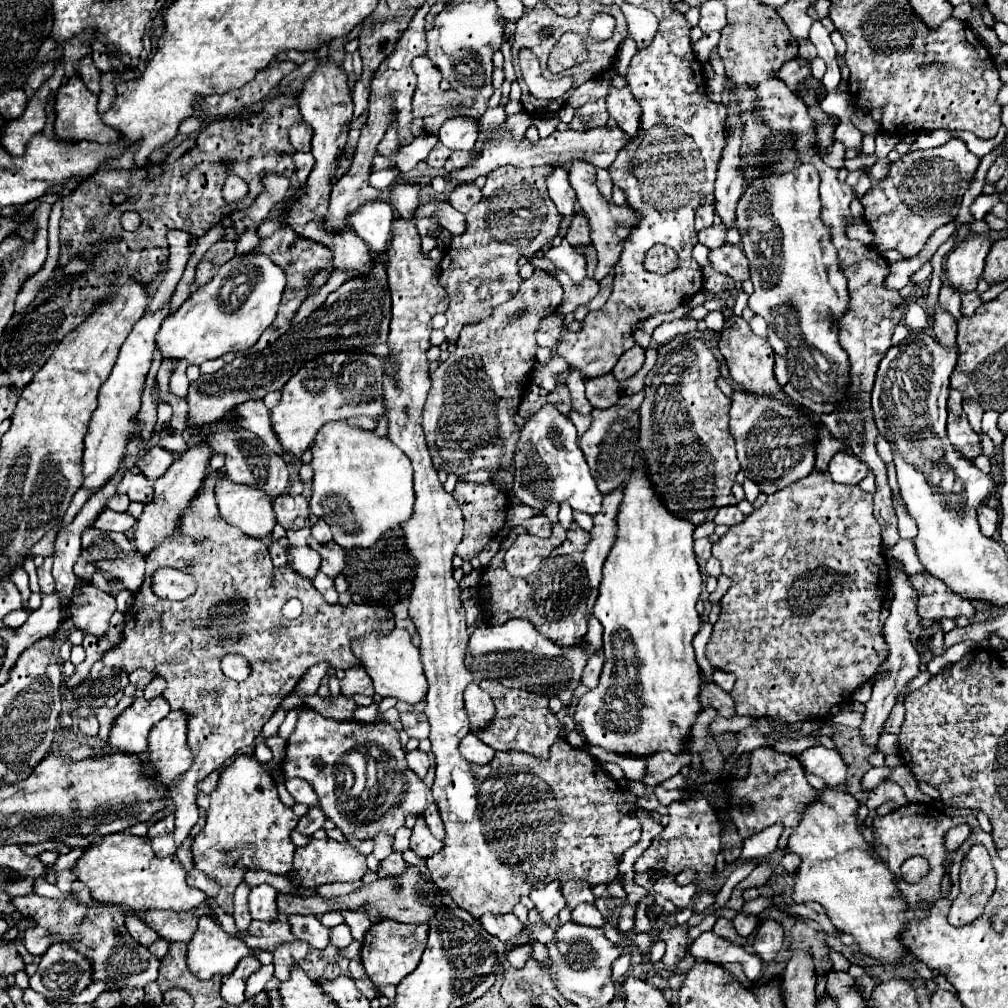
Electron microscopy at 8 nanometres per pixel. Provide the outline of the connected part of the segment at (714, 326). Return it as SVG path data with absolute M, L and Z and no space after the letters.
M710 311L708 315L706 315L706 325L708 325L708 329L712 329L714 333L718 333L718 331L722 331L722 325L724 325L724 315L722 315L722 311Z

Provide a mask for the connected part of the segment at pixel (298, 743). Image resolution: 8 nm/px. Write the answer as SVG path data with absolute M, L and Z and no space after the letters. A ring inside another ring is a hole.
M302 709L298 725L286 743L282 771L286 779L300 775L310 781L318 793L318 805L324 815L332 819L344 835L360 841L374 839L378 833L394 835L408 815L422 813L426 809L428 787L408 767L398 731L382 721L336 723L334 719L324 719L312 709ZM352 749L366 753L368 759L368 783L358 789L354 785L346 785L346 767L342 765L342 757Z

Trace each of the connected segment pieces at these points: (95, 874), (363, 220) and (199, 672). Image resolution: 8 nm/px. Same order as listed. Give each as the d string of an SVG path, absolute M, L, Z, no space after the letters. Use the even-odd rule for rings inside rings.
M112 833L94 841L78 859L76 877L90 889L94 901L128 905L132 911L196 911L198 905L208 907L208 897L186 885L186 871L176 855L158 859L152 853L148 837L128 833Z
M368 201L348 219L352 231L376 253L384 251L392 233L392 207L384 201Z
M212 471L206 475L202 489L192 497L192 503L184 509L184 515L180 515L178 535L172 535L170 539L164 539L164 543L156 545L152 553L146 559L146 579L136 591L132 605L124 613L126 623L122 629L120 643L116 643L112 649L104 651L100 661L110 669L124 669L126 673L146 669L154 675L160 675L166 679L164 699L170 703L172 709L184 711L188 715L188 747L194 755L192 767L176 777L174 783L170 783L168 791L176 807L176 827L174 827L174 839L176 845L182 845L190 829L198 821L198 781L202 781L206 775L210 775L214 769L222 767L230 757L234 757L242 747L252 745L254 737L262 731L264 723L272 717L272 713L280 707L282 699L290 695L300 681L300 677L316 663L326 661L334 669L350 669L358 665L358 659L352 651L352 643L372 631L388 633L394 627L394 621L380 621L376 619L374 607L364 603L350 603L346 607L328 605L320 593L312 587L312 581L298 577L288 565L286 567L274 567L268 555L268 539L254 539L244 535L240 529L230 527L224 523L218 515L218 507L214 501L214 485L218 479L224 477L224 471ZM162 567L174 567L182 573L190 573L196 579L196 593L190 595L184 601L168 601L160 599L152 591L152 573ZM298 597L302 601L302 615L298 619L284 619L282 617L282 605L290 599ZM228 653L238 653L248 659L250 663L250 677L244 681L234 681L226 677L220 669L220 661Z

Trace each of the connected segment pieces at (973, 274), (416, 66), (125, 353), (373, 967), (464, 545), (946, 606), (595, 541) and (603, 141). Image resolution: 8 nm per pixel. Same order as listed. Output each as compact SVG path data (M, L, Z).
M970 235L966 241L958 243L946 257L944 275L946 281L960 293L974 291L978 277L984 269L984 257L990 249L990 239L984 235Z
M416 57L412 61L412 69L418 75L414 99L412 99L412 113L414 117L428 117L442 111L450 103L462 103L454 89L442 91L440 89L440 71L428 57Z
M168 303L160 307L160 311L152 313L146 311L144 317L134 325L132 333L124 341L118 361L100 387L98 395L98 409L92 415L88 433L86 433L86 449L84 449L84 459L82 459L82 473L84 473L84 483L82 487L88 491L98 491L104 483L112 479L112 475L118 471L122 457L126 455L126 439L130 435L130 419L132 415L140 409L140 393L144 387L144 379L150 369L152 361L152 351L154 351L154 337L160 329L160 323L168 315Z
M384 919L380 923L374 923L364 937L362 957L360 957L368 977L376 985L398 985L420 963L420 955L426 947L426 939L428 939L428 925L426 923L406 925L406 923L396 923L392 919Z
M458 483L456 489L454 489L454 499L458 501L460 509L462 509L462 515L464 515L464 539L462 543L458 545L456 553L470 561L472 557L476 557L494 537L496 533L504 527L504 519L506 519L506 511L508 511L508 499L504 493L500 493L494 485L490 483Z
M928 573L912 575L912 585L918 591L918 613L924 619L942 619L942 617L966 617L974 619L974 605L970 599L956 595L942 579L936 579Z
M622 487L604 497L602 511L592 517L594 527L590 531L588 547L584 549L584 567L588 573L590 589L596 589L602 579L602 565L610 553L610 547L616 537L616 513L622 501Z
M504 105L488 109L482 117L480 117L480 133L478 133L478 141L476 141L476 149L482 151L482 157L478 161L474 161L470 167L464 169L456 169L450 173L452 185L458 183L472 183L478 175L488 175L490 171L502 167L502 165L514 165L514 167L530 167L530 165L566 165L574 159L584 159L590 161L596 167L604 167L608 169L612 165L612 161L616 159L618 151L628 143L628 135L616 127L616 129L608 129L608 127L598 127L598 129L588 129L588 131L554 131L550 137L540 139L538 143L514 143L508 135L508 131L504 129Z

